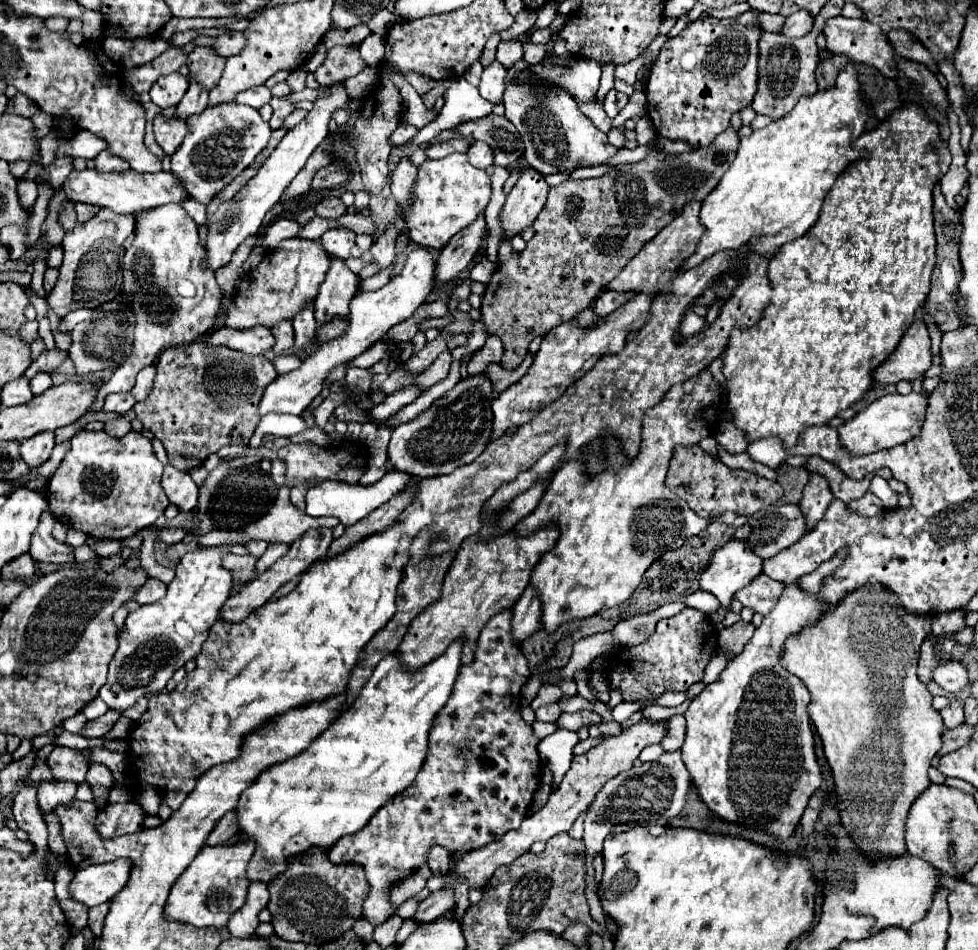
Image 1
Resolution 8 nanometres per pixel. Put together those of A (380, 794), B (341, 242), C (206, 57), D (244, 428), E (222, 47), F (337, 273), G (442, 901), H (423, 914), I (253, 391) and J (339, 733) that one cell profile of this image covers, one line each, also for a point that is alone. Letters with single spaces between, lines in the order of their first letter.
A J
B
C
D I
E
F
G H

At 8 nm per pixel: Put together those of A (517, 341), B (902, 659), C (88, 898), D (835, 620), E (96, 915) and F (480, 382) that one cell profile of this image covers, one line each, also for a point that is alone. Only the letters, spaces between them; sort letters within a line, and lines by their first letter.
A
B D
C
E
F

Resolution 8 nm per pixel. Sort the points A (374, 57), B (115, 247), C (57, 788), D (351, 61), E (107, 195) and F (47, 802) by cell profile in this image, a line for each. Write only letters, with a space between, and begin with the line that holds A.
A
B
C F
D
E

